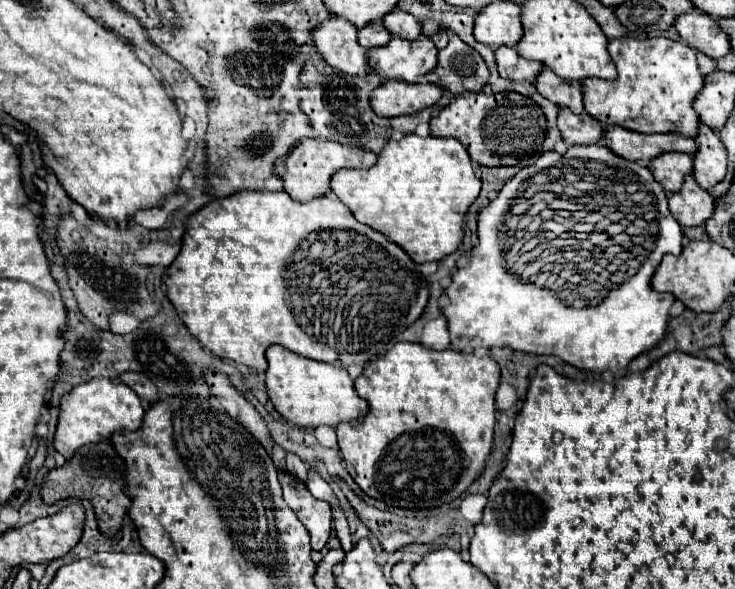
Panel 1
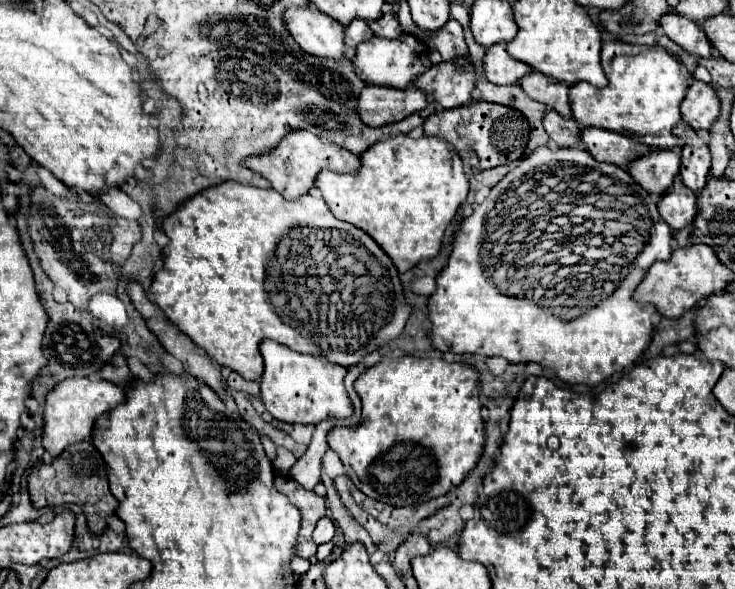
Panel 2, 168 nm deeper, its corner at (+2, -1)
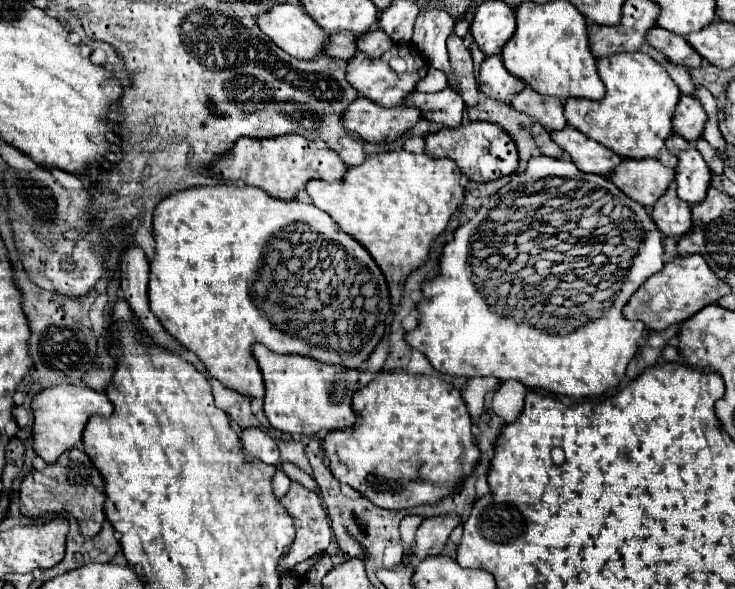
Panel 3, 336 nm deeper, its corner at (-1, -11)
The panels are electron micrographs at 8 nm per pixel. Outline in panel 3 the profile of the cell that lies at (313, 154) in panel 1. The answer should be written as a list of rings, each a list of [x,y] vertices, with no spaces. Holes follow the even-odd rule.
[[[285,134],[271,140],[247,140],[241,138],[235,144],[235,150],[215,162],[213,174],[223,180],[245,182],[249,186],[257,186],[265,190],[271,198],[279,200],[293,200],[299,190],[305,188],[309,180],[321,178],[325,182],[337,182],[345,176],[347,164],[339,158],[335,150],[319,148],[315,142],[299,136],[299,134]]]

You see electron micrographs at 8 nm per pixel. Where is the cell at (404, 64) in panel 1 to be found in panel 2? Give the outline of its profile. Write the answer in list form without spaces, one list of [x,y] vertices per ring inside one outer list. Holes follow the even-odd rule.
[[[400,34],[394,40],[374,36],[356,48],[356,56],[352,58],[352,64],[356,74],[362,78],[362,82],[376,84],[376,86],[380,84],[388,88],[400,88],[400,90],[408,88],[414,82],[414,78],[418,78],[432,66],[428,58],[428,46],[412,34]]]

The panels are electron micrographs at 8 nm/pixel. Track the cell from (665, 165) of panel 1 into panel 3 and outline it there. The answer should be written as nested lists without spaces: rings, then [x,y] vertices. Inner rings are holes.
[[[627,158],[625,164],[619,164],[619,168],[615,168],[611,174],[611,182],[615,182],[615,186],[643,206],[653,206],[663,192],[667,192],[667,186],[673,182],[673,178],[675,170],[663,166],[655,158]]]

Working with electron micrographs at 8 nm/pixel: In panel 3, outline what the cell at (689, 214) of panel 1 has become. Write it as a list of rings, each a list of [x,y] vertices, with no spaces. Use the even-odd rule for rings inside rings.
[[[671,182],[669,190],[655,202],[651,218],[665,236],[681,238],[691,228],[691,206],[677,196],[677,184]]]

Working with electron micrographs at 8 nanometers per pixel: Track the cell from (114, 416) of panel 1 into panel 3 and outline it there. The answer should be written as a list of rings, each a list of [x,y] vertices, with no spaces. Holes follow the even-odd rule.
[[[51,386],[39,392],[31,402],[35,422],[33,422],[33,448],[37,456],[41,456],[47,464],[57,462],[57,458],[79,446],[83,440],[83,430],[91,416],[109,418],[113,414],[113,404],[105,392],[97,392],[89,386]]]

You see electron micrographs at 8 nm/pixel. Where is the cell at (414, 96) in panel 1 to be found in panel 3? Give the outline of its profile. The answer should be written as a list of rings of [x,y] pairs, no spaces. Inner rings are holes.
[[[359,98],[343,114],[343,126],[349,132],[357,132],[371,144],[385,144],[397,140],[421,120],[419,108],[395,106],[385,108],[373,100]]]

